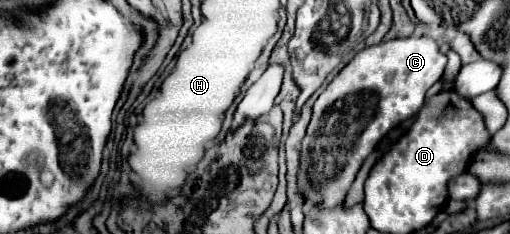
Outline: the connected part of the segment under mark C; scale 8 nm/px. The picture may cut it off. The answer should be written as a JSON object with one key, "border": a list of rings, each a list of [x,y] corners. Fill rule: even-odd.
{"border":[[[423,35],[423,37],[399,37],[399,39],[383,41],[383,43],[379,43],[379,45],[373,45],[373,47],[367,47],[367,49],[359,51],[359,53],[351,59],[351,63],[349,63],[345,69],[341,69],[339,75],[327,85],[327,89],[319,95],[319,99],[317,99],[315,105],[313,105],[313,117],[311,117],[311,123],[309,123],[309,127],[307,127],[307,135],[305,135],[303,145],[301,145],[301,173],[303,173],[303,177],[305,177],[303,183],[301,183],[301,193],[305,195],[307,205],[325,203],[325,207],[335,207],[335,205],[339,205],[341,201],[345,201],[345,195],[347,195],[347,191],[349,191],[349,187],[351,187],[357,171],[361,169],[363,159],[375,149],[375,145],[381,141],[381,137],[387,135],[389,129],[393,129],[395,125],[399,125],[399,123],[405,121],[405,119],[411,119],[411,117],[421,109],[421,105],[423,105],[423,101],[425,101],[427,89],[443,75],[445,67],[447,67],[447,55],[443,55],[441,49],[439,49],[439,45],[437,45],[431,37],[425,37],[425,35]]]}

